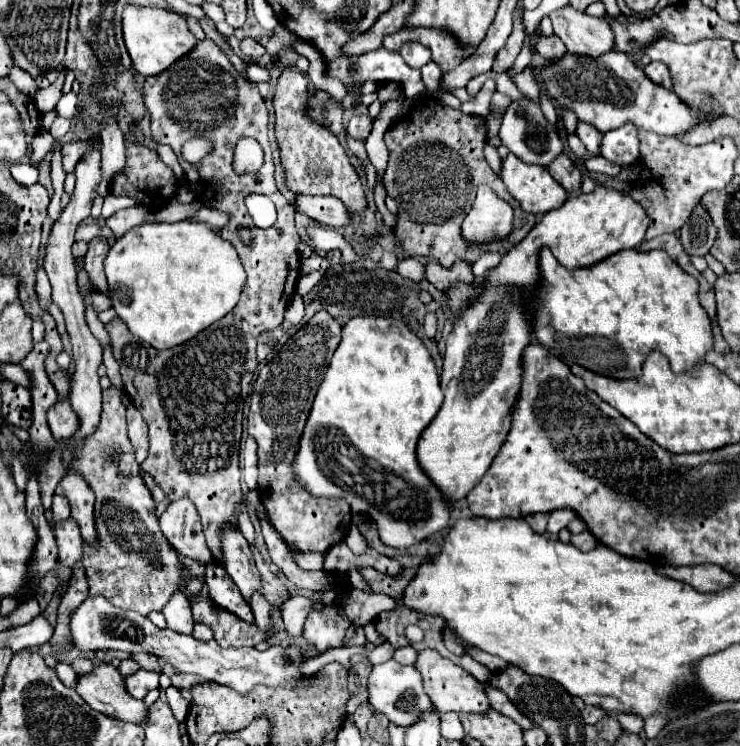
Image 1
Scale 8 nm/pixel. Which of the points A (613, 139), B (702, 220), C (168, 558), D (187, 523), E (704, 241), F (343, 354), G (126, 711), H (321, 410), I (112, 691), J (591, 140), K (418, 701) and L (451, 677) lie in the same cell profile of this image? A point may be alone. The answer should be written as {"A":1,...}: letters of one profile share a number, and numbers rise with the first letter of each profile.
{"A":1,"B":2,"C":3,"D":4,"E":2,"F":5,"G":6,"H":5,"I":6,"J":7,"K":8,"L":9}

